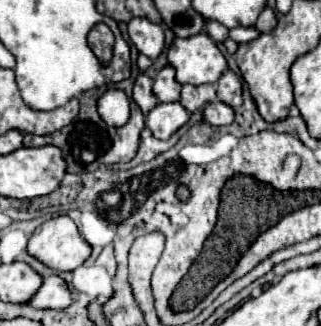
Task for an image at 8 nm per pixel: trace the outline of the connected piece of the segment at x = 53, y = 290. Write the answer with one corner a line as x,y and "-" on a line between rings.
53,274
43,280
41,288
27,304
37,310
61,310
61,308
67,308
71,302
73,302
73,294
69,292
65,280

